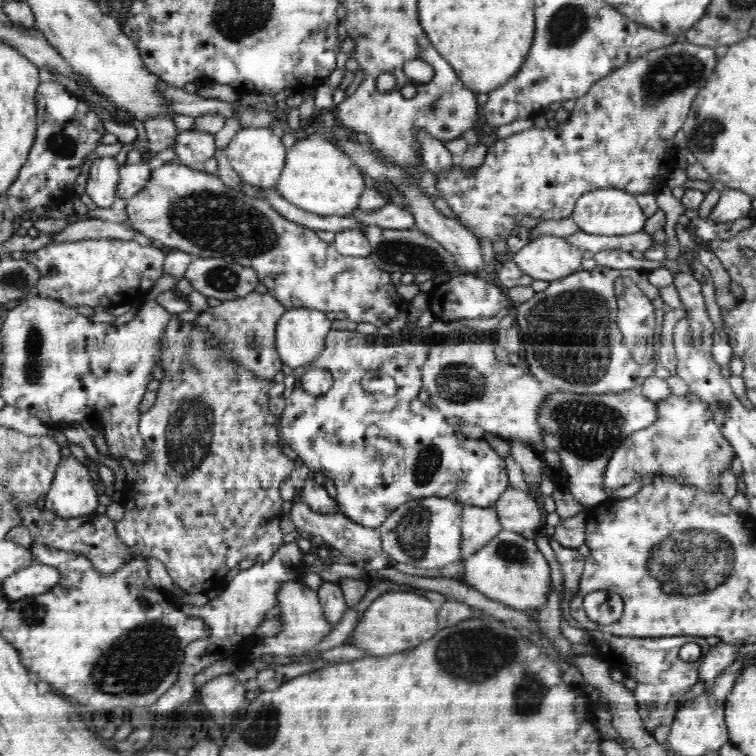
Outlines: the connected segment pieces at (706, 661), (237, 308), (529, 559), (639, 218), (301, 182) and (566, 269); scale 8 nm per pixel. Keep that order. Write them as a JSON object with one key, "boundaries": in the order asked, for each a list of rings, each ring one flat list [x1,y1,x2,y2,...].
{"boundaries":[[[717,643,703,655,699,666,699,678,706,684,705,691,712,693,714,679,735,661,739,646,736,644]],[[252,292,235,300,222,301,220,306,208,308,199,314,194,326,214,329,214,339,220,343,220,349,232,355,237,362,243,362,248,370,260,378,272,378,282,370,283,362,276,350,275,332,277,324,287,309,269,293]],[[502,529,496,538,466,560,461,579,493,602,525,614,526,610,542,608,550,584,550,567,544,556,542,564,532,564,538,560,538,552,534,539]],[[614,187,598,188,584,193,576,200,572,218,582,232,605,236,621,236,641,232,647,224,647,216,643,213,635,195]],[[299,133,297,141,287,150,277,188,286,200,305,211,322,216,345,216,359,208,359,200,366,187,362,171,344,151,338,149,338,145,318,133]],[[542,236,526,244,510,258,535,280,555,281,564,279,582,269,582,249,558,236]]]}

